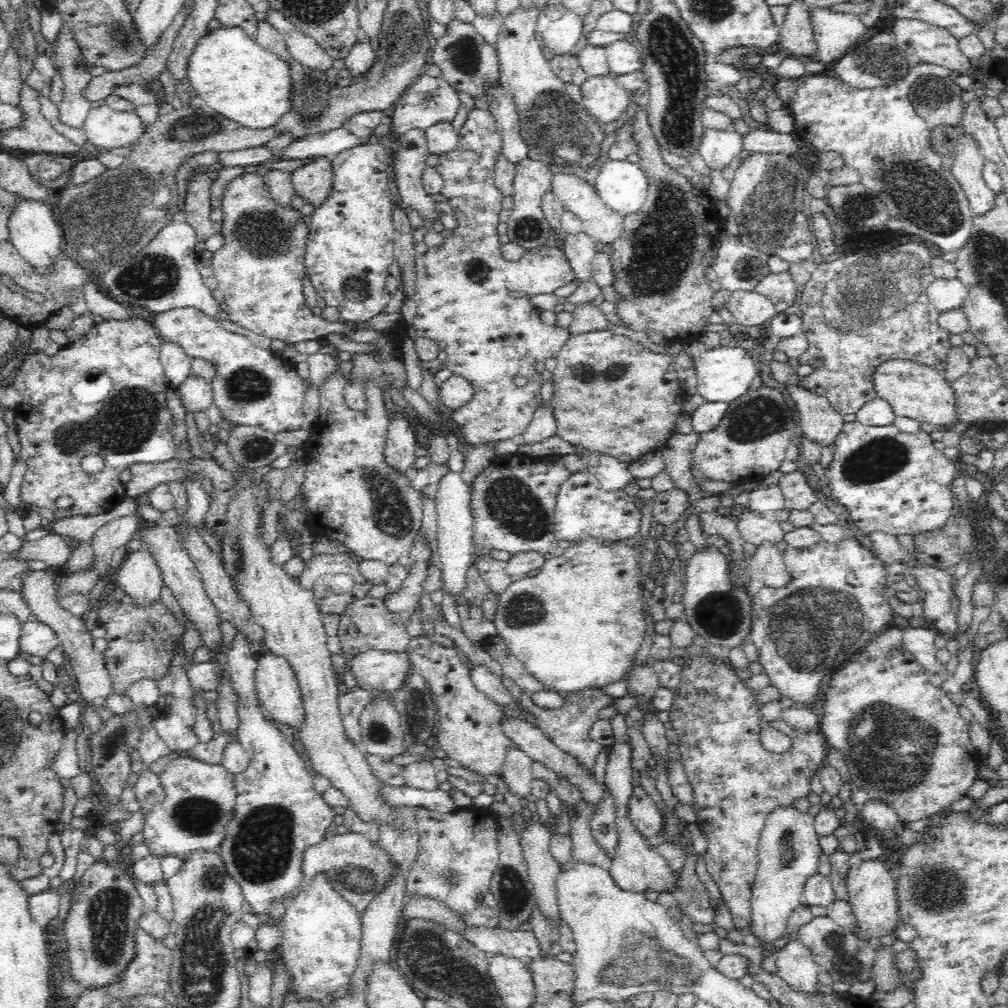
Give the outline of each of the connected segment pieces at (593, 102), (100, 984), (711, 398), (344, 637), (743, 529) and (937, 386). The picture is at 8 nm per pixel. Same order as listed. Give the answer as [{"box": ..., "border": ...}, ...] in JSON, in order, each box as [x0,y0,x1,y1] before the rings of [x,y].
[{"box":[580,75,632,124],"border":[[[607,75],[589,78],[580,87],[583,107],[597,124],[610,124],[626,111],[632,95]]]},{"box":[64,860,146,991],"border":[[[102,860],[94,862],[85,870],[80,883],[74,888],[70,910],[64,920],[66,936],[66,958],[72,980],[86,991],[108,989],[121,982],[124,972],[136,956],[136,934],[138,920],[146,911],[144,903],[134,886],[131,870],[125,870],[118,864],[108,865]]]},{"box":[695,346,760,402],"border":[[[715,346],[706,348],[700,360],[695,362],[695,371],[698,377],[697,394],[706,402],[732,402],[741,397],[752,384],[752,380],[760,373],[756,361],[742,347]]]},{"box":[337,596,413,656],"border":[[[368,596],[350,601],[342,614],[339,614],[337,628],[343,651],[351,656],[368,650],[407,653],[413,638],[406,631],[407,622],[398,614],[390,614],[384,606],[383,599]]]},{"box":[734,510,786,548],"border":[[[737,510],[734,512],[740,537],[744,542],[754,544],[756,548],[765,543],[776,545],[785,540],[786,532],[780,528],[780,523],[768,520],[750,510]]]},{"box":[873,360,962,430],"border":[[[890,360],[878,368],[873,381],[877,396],[890,404],[896,416],[928,422],[941,430],[954,430],[954,426],[962,424],[958,419],[954,389],[944,372],[910,360]]]}]

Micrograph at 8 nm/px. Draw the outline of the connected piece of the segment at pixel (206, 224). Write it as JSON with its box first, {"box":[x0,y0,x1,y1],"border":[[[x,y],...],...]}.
{"box":[180,170,216,245],"border":[[[202,170],[195,174],[193,182],[188,186],[188,196],[183,201],[180,216],[184,221],[188,221],[200,240],[200,245],[208,238],[216,234],[213,231],[212,220],[212,198],[210,198],[210,186],[212,180],[208,175],[204,175]]]}

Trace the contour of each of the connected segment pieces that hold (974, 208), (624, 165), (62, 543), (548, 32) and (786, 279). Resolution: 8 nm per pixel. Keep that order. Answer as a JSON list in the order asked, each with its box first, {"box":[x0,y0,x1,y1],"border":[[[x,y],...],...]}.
[{"box":[930,125,997,216],"border":[[[961,125],[954,126],[954,128],[951,128],[951,126],[934,126],[931,127],[931,130],[932,138],[930,139],[932,139],[934,148],[936,148],[940,154],[946,156],[950,149],[952,149],[952,151],[956,151],[957,153],[957,158],[951,171],[953,172],[953,176],[960,181],[961,187],[966,193],[972,214],[974,216],[984,216],[986,212],[994,210],[994,206],[996,206],[997,194],[990,190],[990,187],[986,184],[986,181],[983,180],[982,172],[984,162],[986,162],[986,160],[982,157],[982,154],[980,154],[980,151],[976,146],[977,142],[975,142],[969,134],[965,134],[963,132]]]},{"box":[595,160,648,219],"border":[[[606,160],[598,178],[595,189],[598,196],[623,219],[638,212],[647,197],[648,180],[644,172],[626,161]]]},{"box":[8,534,74,568],"border":[[[48,534],[34,542],[24,542],[20,553],[8,554],[8,557],[24,558],[30,561],[43,561],[50,568],[70,563],[74,554],[74,540],[60,534]]]},{"box":[537,3,583,56],"border":[[[561,3],[547,4],[540,12],[537,24],[538,38],[542,38],[540,44],[547,46],[555,56],[569,54],[578,44],[583,26],[581,17]]]},{"box":[755,271,796,313],"border":[[[789,271],[772,273],[762,278],[755,290],[772,300],[778,313],[784,313],[796,300],[796,284]]]}]

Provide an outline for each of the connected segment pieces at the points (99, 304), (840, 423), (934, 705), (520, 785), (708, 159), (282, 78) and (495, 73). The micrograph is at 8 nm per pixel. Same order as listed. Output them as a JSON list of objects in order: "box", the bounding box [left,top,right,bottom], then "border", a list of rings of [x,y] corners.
[{"box":[84,282,133,320],"border":[[[88,282],[84,286],[88,311],[102,316],[105,320],[120,320],[133,316],[129,306],[122,305],[110,296],[106,296],[106,294],[102,293],[102,289],[92,282]]]},{"box":[786,385,844,448],"border":[[[786,385],[786,388],[795,401],[799,434],[822,448],[832,446],[844,426],[843,416],[832,408],[827,398],[814,394],[804,386]]]},{"box":[820,628,982,827],"border":[[[894,628],[894,630],[882,631],[873,636],[873,639],[861,651],[858,651],[852,658],[844,663],[837,671],[832,673],[832,678],[826,682],[826,692],[824,692],[824,716],[821,721],[820,731],[825,736],[828,745],[836,747],[836,749],[844,753],[849,778],[852,787],[860,788],[866,792],[867,802],[881,802],[890,808],[893,808],[898,815],[901,827],[905,824],[918,822],[922,818],[931,818],[936,814],[948,815],[951,810],[952,802],[960,800],[962,796],[967,796],[966,793],[970,787],[978,779],[978,768],[982,756],[976,750],[976,746],[972,744],[969,737],[969,724],[960,716],[960,706],[954,704],[948,694],[941,687],[932,685],[929,681],[929,673],[927,673],[918,662],[912,657],[908,650],[904,650],[902,646],[902,630]]]},{"box":[502,748,535,799],"border":[[[510,748],[508,754],[506,754],[506,760],[504,761],[504,766],[502,768],[503,780],[508,784],[508,789],[510,793],[516,796],[516,798],[526,798],[529,796],[532,799],[532,786],[531,783],[535,779],[532,775],[532,769],[530,764],[532,764],[532,759],[520,748]]]},{"box":[699,129,742,172],"border":[[[706,129],[699,144],[701,158],[712,171],[722,172],[742,150],[742,136],[736,131]]]},{"box":[187,26,292,130],"border":[[[222,26],[218,30],[210,31],[190,56],[187,68],[187,79],[205,106],[242,126],[266,130],[278,124],[280,118],[292,111],[290,64],[258,46],[246,36],[242,28]]]},{"box":[430,20,503,100],"border":[[[452,20],[446,34],[433,41],[430,53],[430,63],[440,67],[442,78],[448,82],[458,93],[468,94],[474,100],[486,100],[495,87],[498,89],[503,83],[501,65],[497,56],[496,42],[490,44],[477,28],[470,23]]]}]

